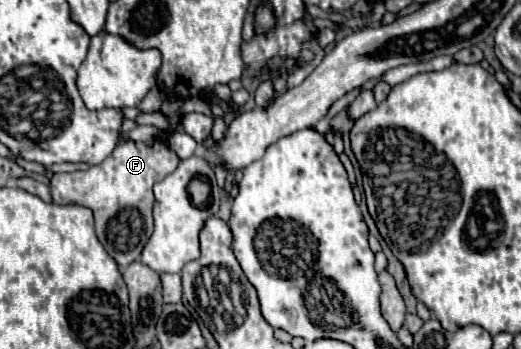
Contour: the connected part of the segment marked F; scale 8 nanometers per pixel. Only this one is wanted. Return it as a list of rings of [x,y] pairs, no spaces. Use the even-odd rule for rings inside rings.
[[[126,140],[116,144],[114,152],[100,164],[90,166],[84,172],[54,174],[50,190],[56,204],[78,204],[94,212],[96,236],[106,248],[106,252],[116,260],[120,268],[132,264],[140,258],[146,242],[154,232],[154,192],[152,186],[172,174],[180,158],[164,142],[144,144]],[[144,224],[144,234],[142,234]]]

